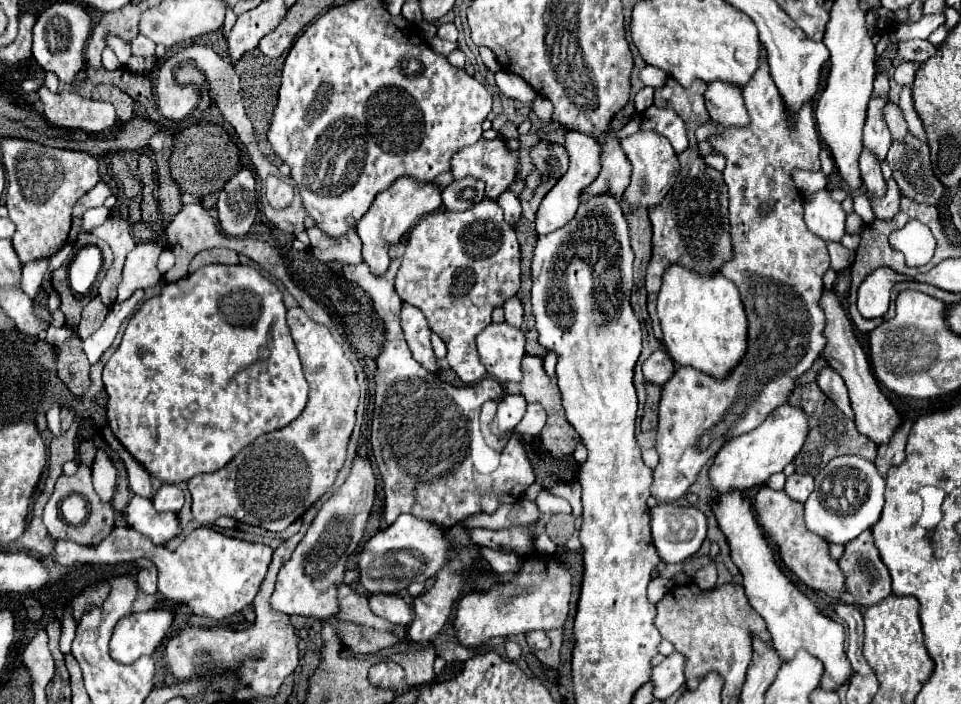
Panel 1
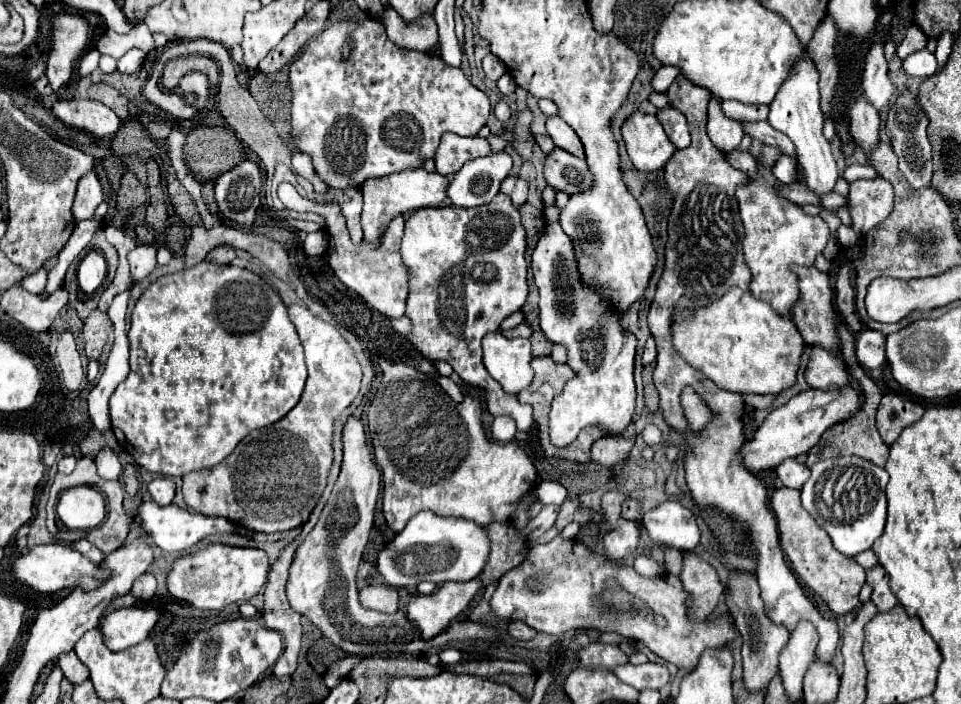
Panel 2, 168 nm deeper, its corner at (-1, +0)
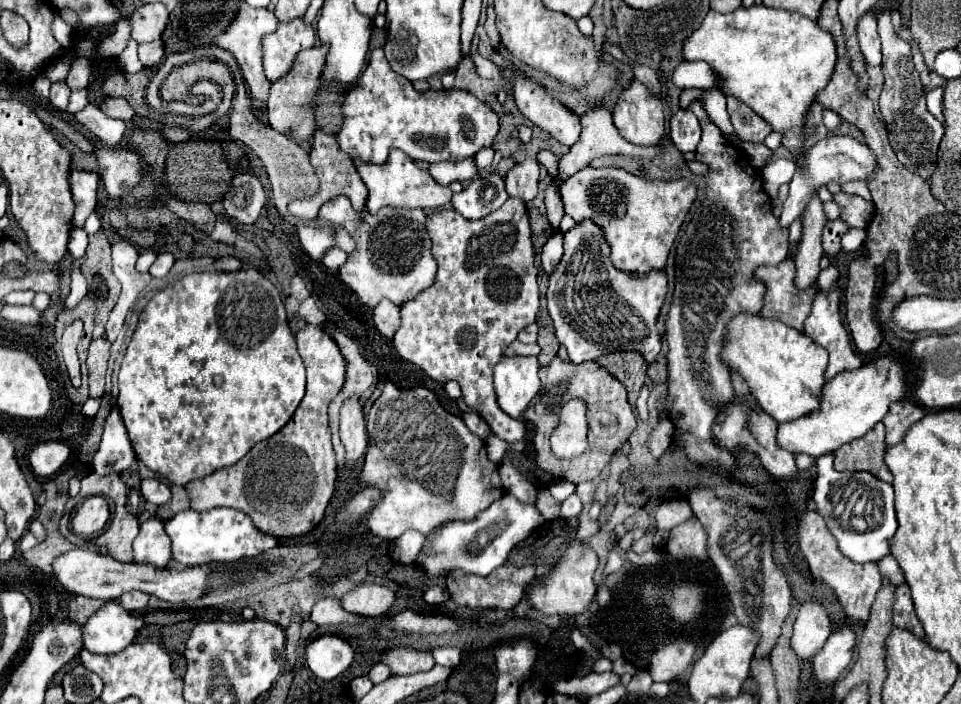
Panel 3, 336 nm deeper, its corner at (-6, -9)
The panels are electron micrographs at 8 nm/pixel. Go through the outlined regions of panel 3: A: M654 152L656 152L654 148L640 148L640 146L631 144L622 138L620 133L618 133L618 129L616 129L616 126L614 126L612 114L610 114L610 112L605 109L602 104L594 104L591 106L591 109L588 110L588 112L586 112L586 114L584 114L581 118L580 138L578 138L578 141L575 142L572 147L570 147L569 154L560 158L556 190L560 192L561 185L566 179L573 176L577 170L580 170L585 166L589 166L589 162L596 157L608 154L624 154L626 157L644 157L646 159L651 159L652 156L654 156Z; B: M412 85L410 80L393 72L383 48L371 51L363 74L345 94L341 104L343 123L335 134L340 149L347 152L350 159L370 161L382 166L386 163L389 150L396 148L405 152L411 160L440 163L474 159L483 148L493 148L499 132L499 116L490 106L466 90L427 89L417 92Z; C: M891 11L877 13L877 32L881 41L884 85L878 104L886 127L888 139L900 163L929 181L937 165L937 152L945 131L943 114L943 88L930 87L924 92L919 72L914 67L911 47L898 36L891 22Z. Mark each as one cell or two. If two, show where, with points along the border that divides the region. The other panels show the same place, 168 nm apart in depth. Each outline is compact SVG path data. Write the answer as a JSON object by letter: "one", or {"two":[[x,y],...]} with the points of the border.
{"A":"one","B":"one","C":{"two":[[925,92],[927,110],[944,125]]}}

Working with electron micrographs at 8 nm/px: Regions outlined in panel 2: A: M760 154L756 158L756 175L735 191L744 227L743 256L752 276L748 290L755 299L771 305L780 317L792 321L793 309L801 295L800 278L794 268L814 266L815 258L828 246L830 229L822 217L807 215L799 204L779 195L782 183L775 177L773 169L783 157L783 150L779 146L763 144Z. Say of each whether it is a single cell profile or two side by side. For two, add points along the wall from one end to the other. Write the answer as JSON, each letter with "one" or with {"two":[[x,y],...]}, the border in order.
{"A":"one"}

